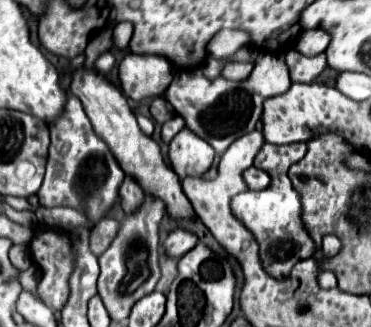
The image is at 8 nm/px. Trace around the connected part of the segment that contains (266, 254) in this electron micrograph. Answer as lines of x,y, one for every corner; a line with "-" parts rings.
296,142
296,144
286,144
286,146
276,146
276,144
264,144
254,158
253,165
272,178
270,186
260,190
260,192
244,192
236,194
236,202
232,200
232,214
252,230
258,246
260,246
260,262
268,274
272,274
276,280
282,280
284,276
290,274
292,266
300,260
306,260
314,254
314,242
310,234
306,232
302,220
300,220
300,196
292,188
290,178
288,178
288,168
298,162
306,154
308,146
306,142

